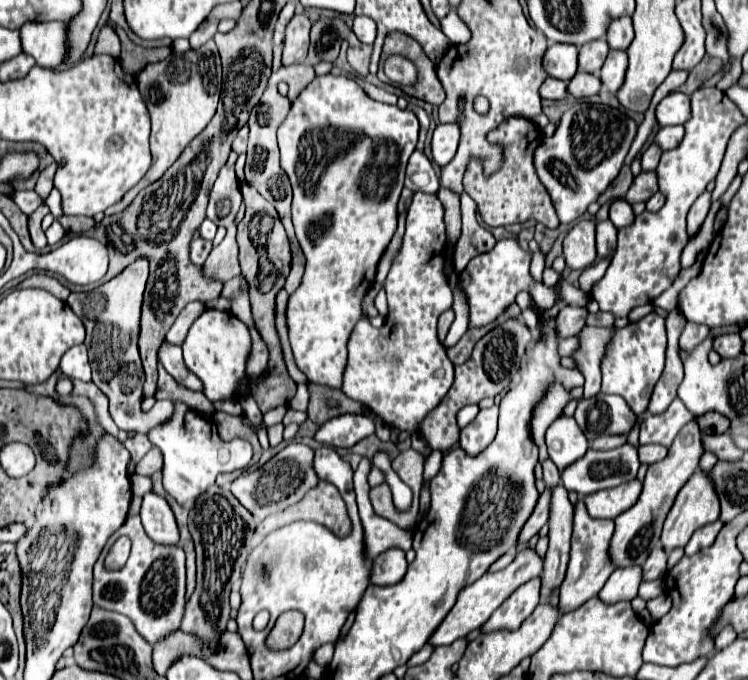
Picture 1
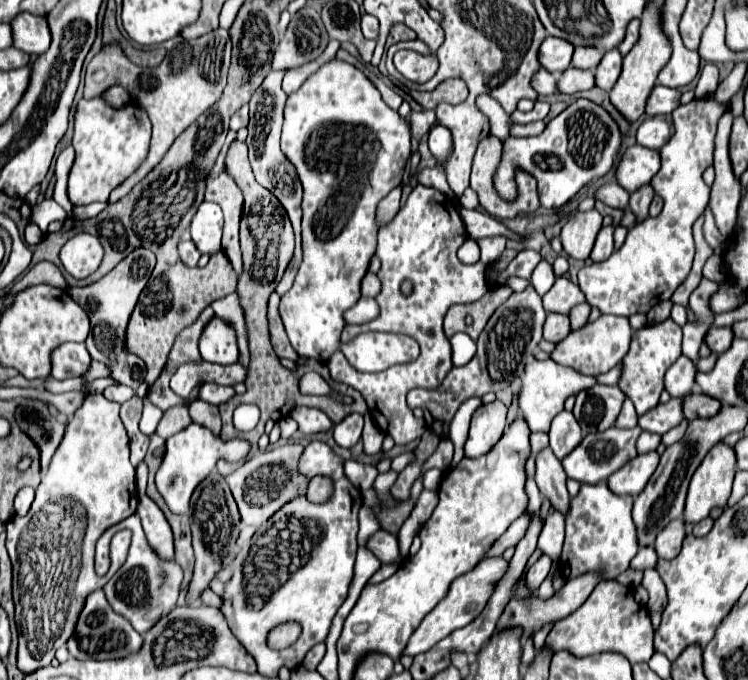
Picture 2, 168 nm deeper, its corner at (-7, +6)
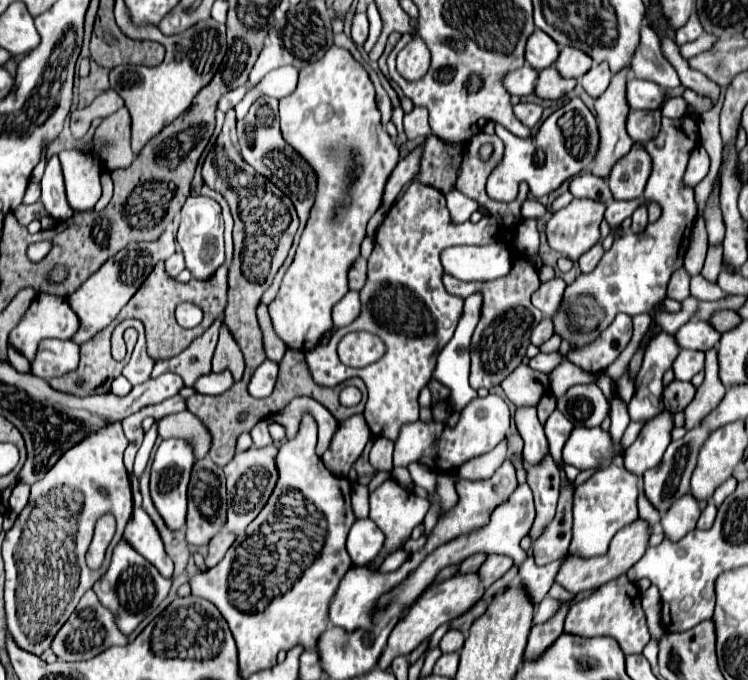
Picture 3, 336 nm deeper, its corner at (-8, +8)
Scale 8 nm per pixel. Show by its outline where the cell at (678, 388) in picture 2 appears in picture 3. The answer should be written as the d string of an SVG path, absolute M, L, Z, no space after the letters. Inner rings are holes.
M680 351L674 361L674 373L678 381L690 381L698 371L704 369L704 353L698 351Z

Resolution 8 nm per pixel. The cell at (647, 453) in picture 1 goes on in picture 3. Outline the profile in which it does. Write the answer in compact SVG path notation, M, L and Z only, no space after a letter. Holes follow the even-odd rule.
M708 349L706 351L706 367L704 367L704 383L696 389L694 399L690 401L690 405L686 407L686 429L692 429L694 425L698 425L714 407L718 407L718 403L722 401L726 387L722 385L720 377L718 377L718 351Z

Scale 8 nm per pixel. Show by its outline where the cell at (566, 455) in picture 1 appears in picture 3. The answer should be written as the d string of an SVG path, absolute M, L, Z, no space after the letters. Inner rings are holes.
M554 411L548 421L544 423L544 433L548 439L548 447L550 447L550 455L556 459L556 463L560 463L562 459L562 449L566 443L566 437L570 435L570 421L566 421L566 417L558 411Z

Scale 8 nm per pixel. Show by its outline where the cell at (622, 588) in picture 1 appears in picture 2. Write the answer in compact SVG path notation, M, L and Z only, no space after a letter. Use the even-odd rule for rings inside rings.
M641 547L639 553L635 555L635 559L631 561L629 569L635 571L645 571L645 569L655 569L657 567L657 555L653 547Z

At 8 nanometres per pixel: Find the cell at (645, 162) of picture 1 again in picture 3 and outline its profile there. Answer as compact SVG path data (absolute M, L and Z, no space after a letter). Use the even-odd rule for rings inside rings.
M636 143L630 149L630 153L614 165L608 177L612 197L616 201L630 201L640 197L648 175L650 175L650 157L648 153L644 153L644 147Z

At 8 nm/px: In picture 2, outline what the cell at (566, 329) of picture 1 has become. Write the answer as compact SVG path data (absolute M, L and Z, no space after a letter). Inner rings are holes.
M549 313L549 315L547 315L545 327L543 327L543 337L545 337L547 341L559 343L559 341L565 339L569 333L571 333L569 315L563 315L563 313Z

